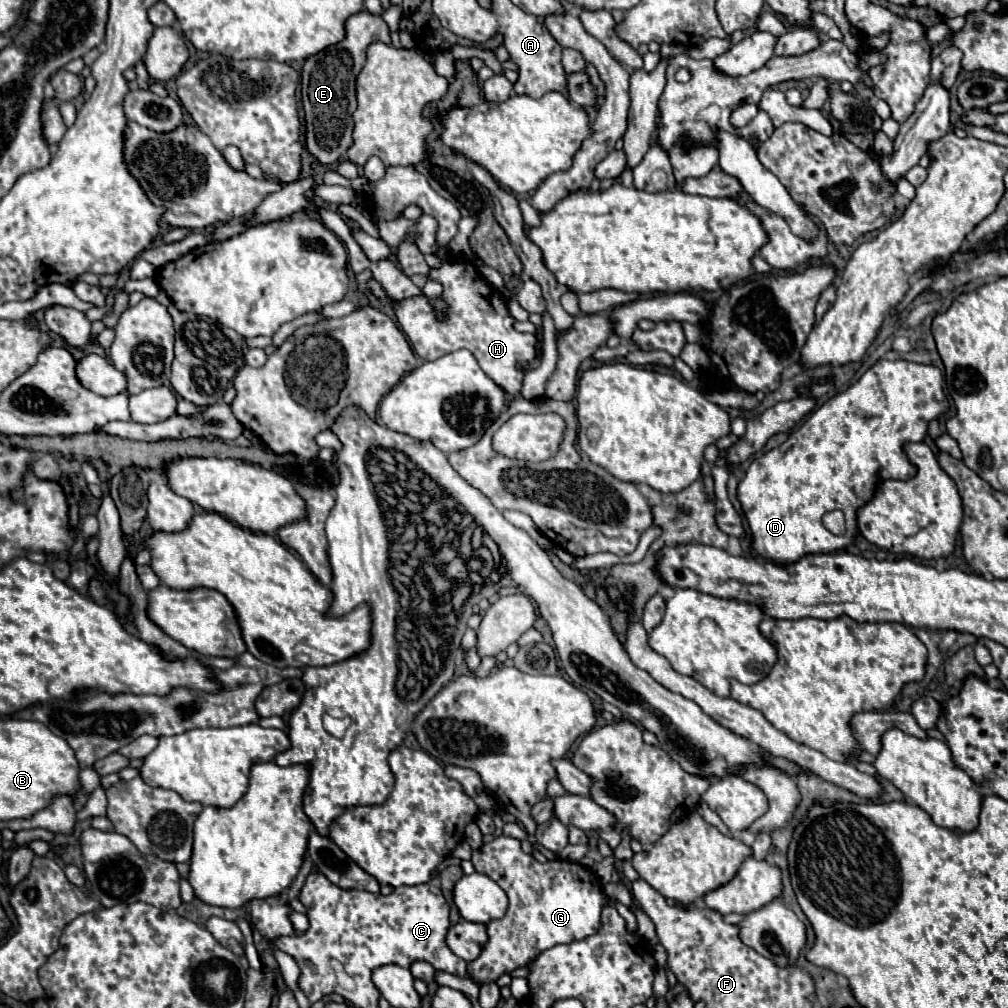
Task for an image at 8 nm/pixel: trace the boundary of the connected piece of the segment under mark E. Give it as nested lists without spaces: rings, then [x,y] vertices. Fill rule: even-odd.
[[[360,12],[346,20],[346,38],[342,42],[318,52],[312,58],[306,58],[304,62],[304,68],[302,68],[302,106],[304,106],[304,122],[306,122],[304,148],[318,164],[324,164],[324,166],[338,164],[340,160],[346,158],[346,152],[352,146],[352,130],[354,130],[352,114],[356,112],[356,78],[364,66],[366,48],[372,44],[372,40],[390,44],[390,30],[386,22],[382,20],[382,16]]]

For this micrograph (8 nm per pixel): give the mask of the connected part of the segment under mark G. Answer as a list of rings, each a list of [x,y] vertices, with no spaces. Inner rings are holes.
[[[498,836],[492,842],[484,844],[480,850],[474,850],[472,864],[476,872],[486,874],[492,878],[508,896],[510,906],[504,918],[494,920],[488,924],[488,942],[480,954],[478,960],[468,964],[468,976],[476,982],[496,982],[502,974],[510,974],[516,968],[522,968],[538,958],[540,952],[550,950],[558,944],[570,944],[576,940],[582,940],[586,936],[592,936],[600,930],[600,912],[610,902],[604,888],[600,886],[596,874],[578,862],[570,860],[548,860],[546,864],[540,864],[532,858],[532,854],[526,854],[520,846],[520,840],[510,836]]]

